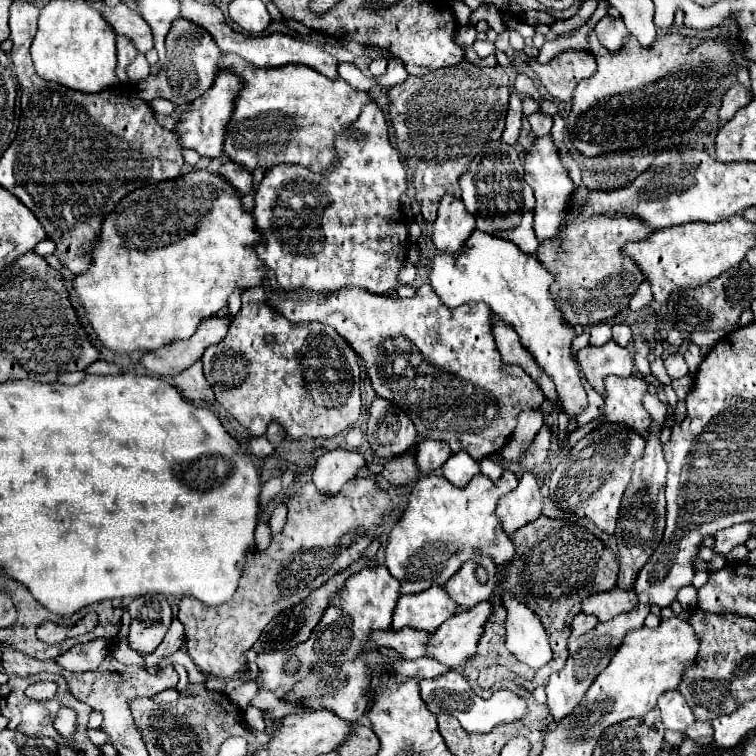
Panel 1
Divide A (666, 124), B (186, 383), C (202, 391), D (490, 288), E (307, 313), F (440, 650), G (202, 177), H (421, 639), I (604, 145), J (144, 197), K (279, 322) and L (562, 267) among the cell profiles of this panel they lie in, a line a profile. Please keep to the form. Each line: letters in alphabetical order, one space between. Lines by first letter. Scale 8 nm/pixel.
A I
B C
D
E
F
G J
H
K
L

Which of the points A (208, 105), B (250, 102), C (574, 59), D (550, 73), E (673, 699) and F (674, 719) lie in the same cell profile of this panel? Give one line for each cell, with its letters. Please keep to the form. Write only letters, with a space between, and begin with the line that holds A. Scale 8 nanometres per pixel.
A
B
C D
E F

